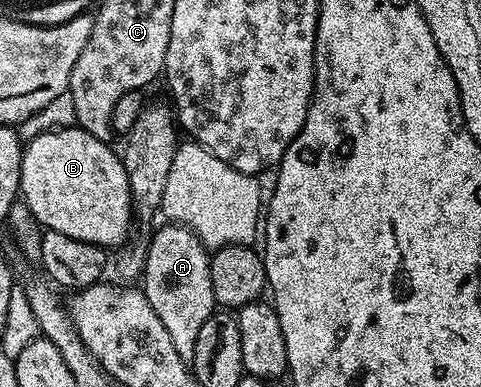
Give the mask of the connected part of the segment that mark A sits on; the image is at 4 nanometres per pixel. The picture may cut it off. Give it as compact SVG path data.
M163 224L155 235L150 235L141 289L149 304L153 304L153 312L157 312L161 324L165 324L165 332L169 332L169 340L173 340L177 356L191 363L197 336L205 320L217 310L209 250L194 231L184 225Z

